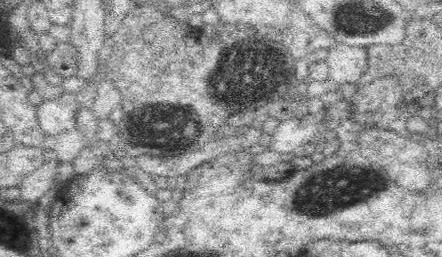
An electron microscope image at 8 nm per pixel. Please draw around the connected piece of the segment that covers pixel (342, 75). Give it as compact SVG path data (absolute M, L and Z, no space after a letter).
M338 44L330 50L324 64L327 66L327 79L330 84L337 86L354 84L366 70L366 50Z

